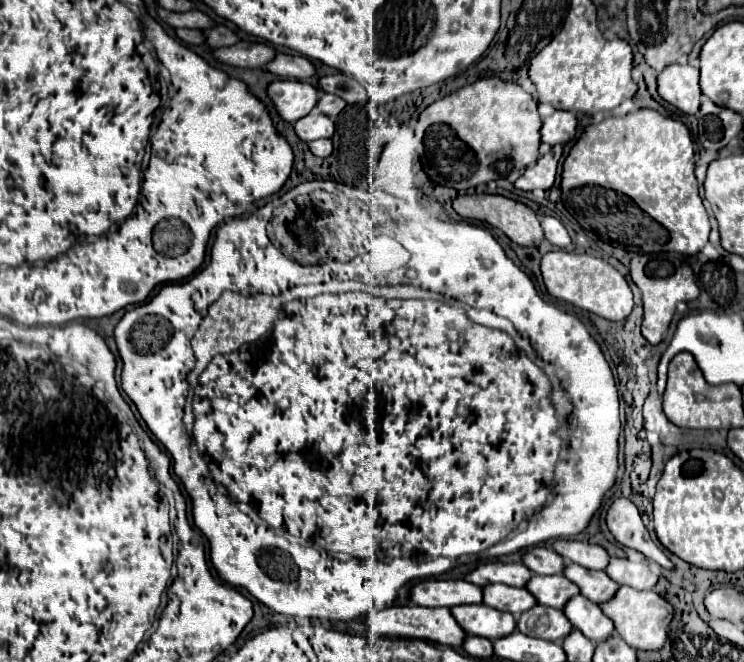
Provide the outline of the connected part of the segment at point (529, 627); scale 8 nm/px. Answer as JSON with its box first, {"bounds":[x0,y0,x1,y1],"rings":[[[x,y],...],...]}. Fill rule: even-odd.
{"bounds":[518,606,574,642],"rings":[[[536,606],[518,618],[518,630],[526,636],[562,642],[574,628],[562,610]]]}

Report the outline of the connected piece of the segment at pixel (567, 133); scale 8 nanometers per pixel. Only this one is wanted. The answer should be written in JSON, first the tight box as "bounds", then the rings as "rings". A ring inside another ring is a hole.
{"bounds":[542,110,576,146],"rings":[[[556,110],[552,116],[548,116],[542,124],[542,142],[554,146],[554,144],[566,144],[576,134],[576,114],[568,110]]]}

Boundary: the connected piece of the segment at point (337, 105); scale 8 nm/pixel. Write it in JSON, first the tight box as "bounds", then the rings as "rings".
{"bounds":[318,94,346,118],"rings":[[[322,94],[322,98],[318,100],[318,110],[330,118],[336,118],[344,106],[346,102],[336,94]]]}

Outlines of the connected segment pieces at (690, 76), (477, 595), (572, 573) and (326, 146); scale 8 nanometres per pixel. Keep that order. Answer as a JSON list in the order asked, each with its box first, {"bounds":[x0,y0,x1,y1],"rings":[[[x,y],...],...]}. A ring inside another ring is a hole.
[{"bounds":[658,64,702,114],"rings":[[[670,64],[658,74],[658,94],[684,114],[696,114],[702,98],[702,90],[698,86],[698,68],[688,64]]]},{"bounds":[412,580,482,608],"rings":[[[424,580],[412,588],[412,602],[426,608],[482,604],[482,588],[466,580]]]},{"bounds":[564,564,620,604],"rings":[[[568,564],[564,576],[572,580],[580,588],[582,596],[592,600],[594,604],[604,604],[612,600],[616,596],[616,590],[620,588],[616,582],[612,582],[612,578],[608,578],[606,572],[588,570],[578,564]]]},{"bounds":[308,138,332,158],"rings":[[[328,138],[308,142],[308,146],[310,146],[310,150],[312,150],[316,156],[320,156],[320,158],[326,158],[326,156],[332,154],[332,140],[328,140]]]}]

